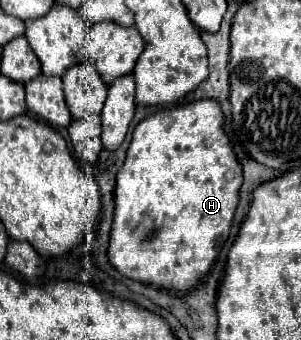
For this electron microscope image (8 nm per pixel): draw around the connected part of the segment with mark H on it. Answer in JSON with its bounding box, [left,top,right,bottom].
[109,100,241,292]

